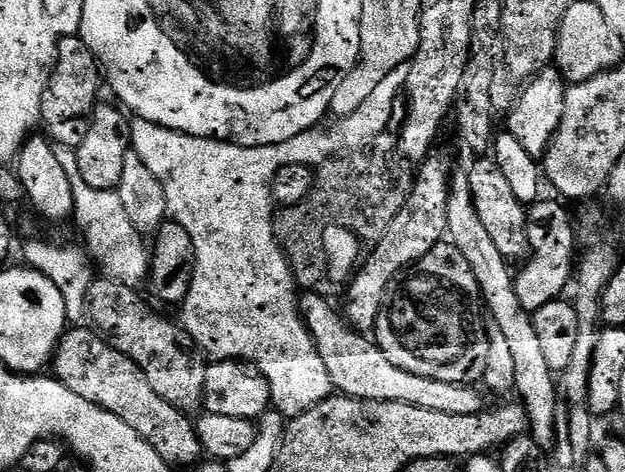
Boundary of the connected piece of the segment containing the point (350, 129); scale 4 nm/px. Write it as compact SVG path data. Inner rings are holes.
M408 66L395 68L395 72L386 76L375 88L375 92L367 96L367 101L359 104L355 112L351 112L351 116L336 119L332 123L334 126L329 126L326 130L305 130L291 140L270 146L236 146L233 142L219 142L215 138L196 138L139 117L134 117L129 127L132 153L137 154L139 160L147 164L155 180L163 184L168 217L187 228L187 236L191 236L191 244L195 244L193 279L191 288L179 307L180 325L184 326L186 334L190 334L199 343L210 359L240 360L255 366L269 382L272 405L286 419L297 418L305 410L320 404L334 393L334 389L327 364L317 351L303 317L303 310L299 305L299 287L293 270L273 231L273 181L279 168L287 168L287 164L320 168L324 162L330 162L346 152L357 152L368 147L365 146L368 142L375 141L388 128L389 121L393 118L393 109L397 106L397 97L402 97L408 75ZM249 286L253 290L261 290L261 322L265 325L265 334L249 334Z

